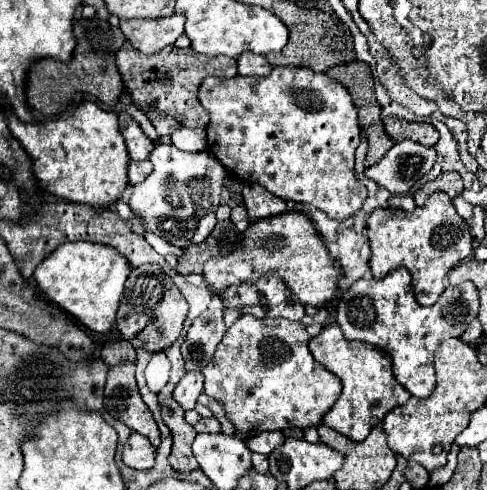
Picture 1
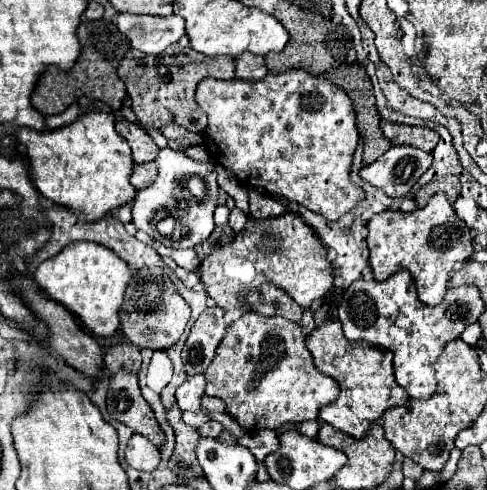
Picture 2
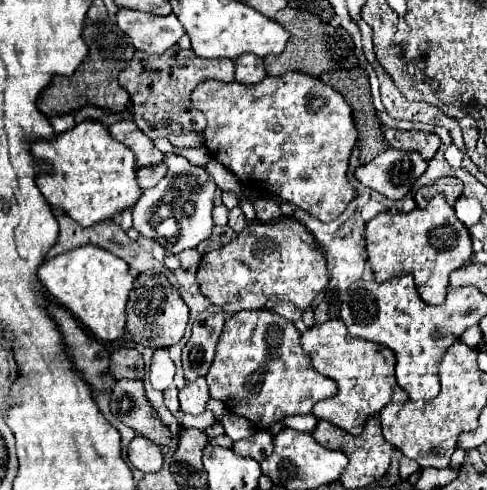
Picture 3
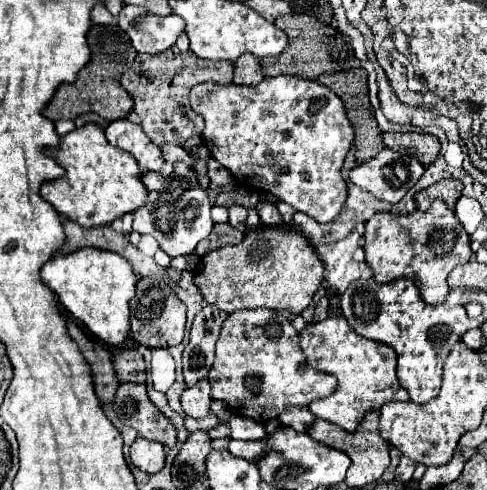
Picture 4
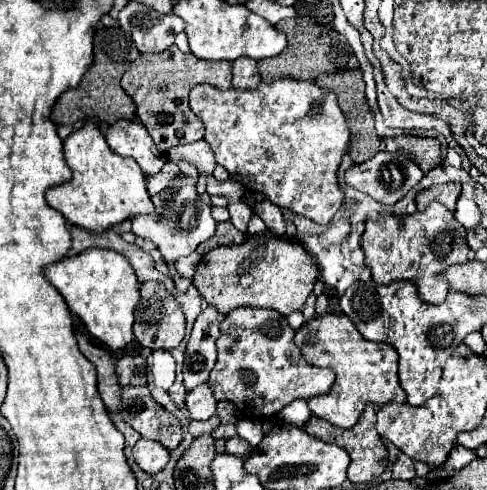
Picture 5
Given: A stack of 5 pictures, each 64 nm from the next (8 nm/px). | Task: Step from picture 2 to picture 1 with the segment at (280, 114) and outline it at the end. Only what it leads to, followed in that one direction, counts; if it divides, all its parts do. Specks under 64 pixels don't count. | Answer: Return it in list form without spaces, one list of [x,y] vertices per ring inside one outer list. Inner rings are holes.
[[[276,66],[266,78],[206,78],[198,88],[198,100],[210,114],[208,152],[238,180],[260,184],[282,200],[310,204],[332,220],[344,220],[362,208],[368,190],[354,176],[354,152],[360,144],[358,112],[342,84],[310,68]]]

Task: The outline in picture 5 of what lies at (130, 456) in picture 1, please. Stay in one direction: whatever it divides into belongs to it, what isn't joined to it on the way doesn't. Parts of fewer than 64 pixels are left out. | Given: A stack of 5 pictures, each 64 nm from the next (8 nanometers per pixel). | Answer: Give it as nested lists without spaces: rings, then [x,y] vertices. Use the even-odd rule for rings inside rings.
[[[140,438],[136,442],[132,454],[134,454],[136,464],[148,474],[158,474],[160,470],[164,470],[168,464],[168,458],[170,458],[168,450],[160,442],[146,440],[146,438]]]

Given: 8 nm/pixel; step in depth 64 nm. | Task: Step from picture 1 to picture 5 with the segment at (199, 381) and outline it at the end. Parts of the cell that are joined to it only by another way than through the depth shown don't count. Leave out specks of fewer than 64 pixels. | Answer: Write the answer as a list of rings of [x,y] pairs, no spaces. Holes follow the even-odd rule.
[[[208,384],[196,386],[186,396],[186,408],[188,408],[192,420],[208,420],[210,416],[216,414],[216,404],[218,404],[218,400],[214,398]]]

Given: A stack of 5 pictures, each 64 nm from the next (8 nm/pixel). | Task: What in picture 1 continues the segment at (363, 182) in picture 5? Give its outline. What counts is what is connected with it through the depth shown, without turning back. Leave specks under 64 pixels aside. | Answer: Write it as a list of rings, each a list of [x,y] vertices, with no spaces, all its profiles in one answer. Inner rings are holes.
[[[396,142],[392,150],[388,150],[388,154],[374,166],[366,168],[364,174],[366,178],[374,180],[376,184],[384,186],[390,194],[406,194],[436,162],[436,152],[434,148],[424,148],[422,144],[412,144],[412,142]]]

